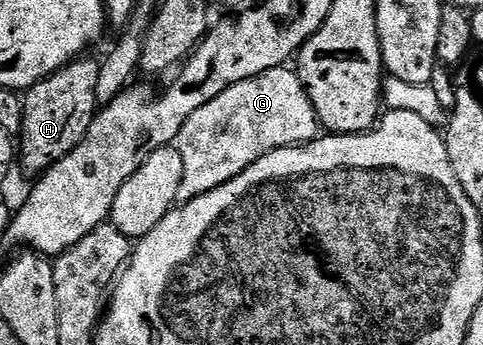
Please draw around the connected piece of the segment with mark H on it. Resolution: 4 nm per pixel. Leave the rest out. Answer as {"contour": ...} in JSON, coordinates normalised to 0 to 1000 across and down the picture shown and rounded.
{"contour":[[[170,165],[52,267],[46,304],[41,484],[93,501],[174,409],[207,301],[199,270],[205,174]]]}

